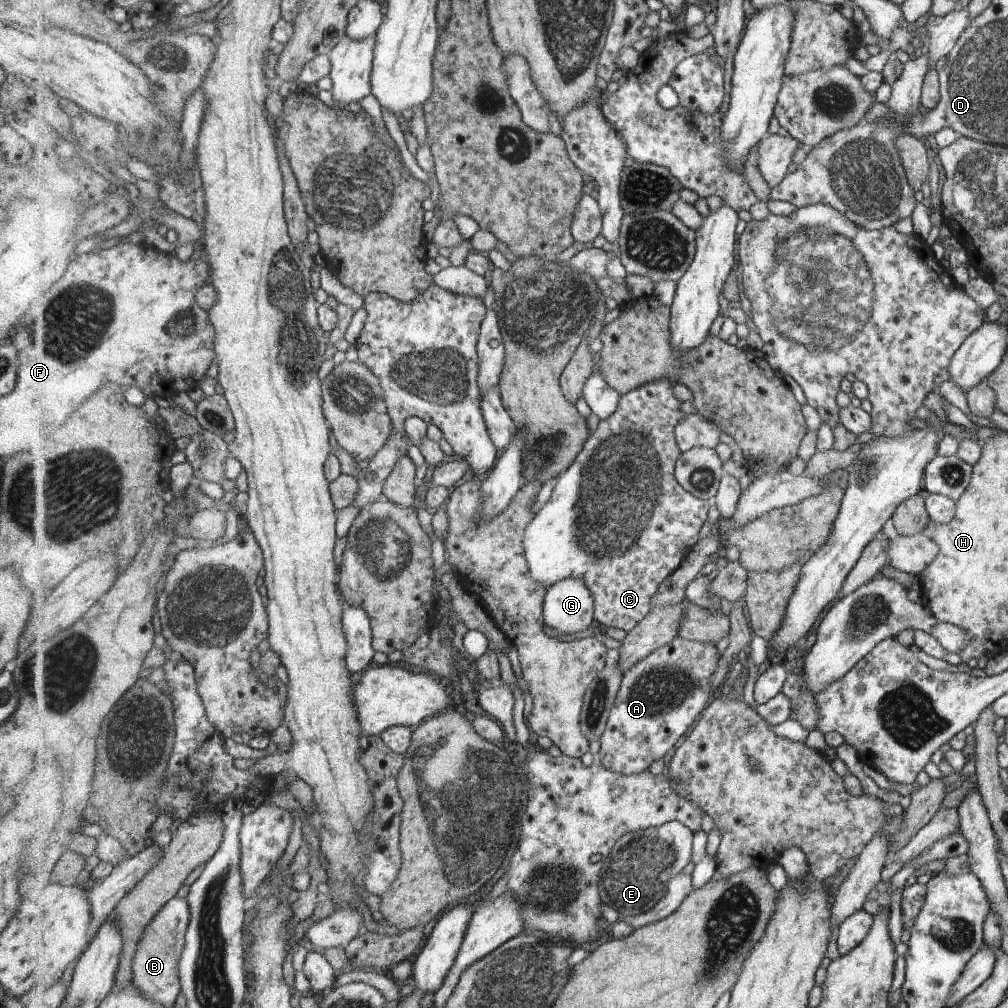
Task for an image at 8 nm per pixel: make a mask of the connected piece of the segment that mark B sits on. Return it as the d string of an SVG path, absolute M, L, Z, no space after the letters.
M173 897L164 904L155 915L155 918L146 928L139 941L137 952L134 954L134 980L144 995L172 1007L177 996L182 993L182 984L179 974L180 960L186 945L186 932L189 928L191 909L188 900Z

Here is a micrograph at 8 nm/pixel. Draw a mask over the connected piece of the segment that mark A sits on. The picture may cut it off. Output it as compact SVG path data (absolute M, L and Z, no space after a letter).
M678 636L623 674L606 731L600 738L602 765L616 773L639 774L675 748L717 693L711 686L711 676L719 666L719 656L715 643L688 641Z

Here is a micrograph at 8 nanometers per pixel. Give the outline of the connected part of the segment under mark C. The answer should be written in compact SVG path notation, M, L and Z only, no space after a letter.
M659 379L658 381L653 381L647 384L642 384L641 387L631 390L626 395L622 395L620 398L620 403L617 409L617 412L610 416L607 420L600 421L599 425L597 426L596 430L591 434L590 439L585 443L585 446L582 448L582 451L579 453L579 456L574 460L571 468L567 469L567 472L563 472L563 474L557 478L557 482L554 486L552 494L548 500L548 502L543 506L543 508L536 514L533 522L531 522L530 526L527 527L525 540L524 540L524 547L526 548L526 557L528 560L528 564L530 565L530 573L532 577L543 583L547 590L549 587L553 587L554 584L557 584L560 580L565 580L567 577L577 577L583 579L587 586L591 589L591 592L594 594L595 597L595 614L596 620L600 624L604 624L605 626L609 627L616 627L624 630L626 633L632 631L635 627L638 626L639 623L642 622L643 619L647 618L647 615L654 609L652 605L652 598L655 596L659 585L672 573L681 566L685 557L692 551L694 546L699 542L699 538L701 538L701 528L703 528L703 524L705 524L705 520L709 518L709 508L711 508L711 502L708 499L702 499L694 494L691 494L686 488L683 488L683 485L676 479L675 471L676 471L676 464L679 458L681 458L682 450L679 448L678 440L676 439L675 429L677 428L678 424L689 414L682 410L682 402L679 401L679 398L673 394L673 384L679 382L674 382L673 379Z

